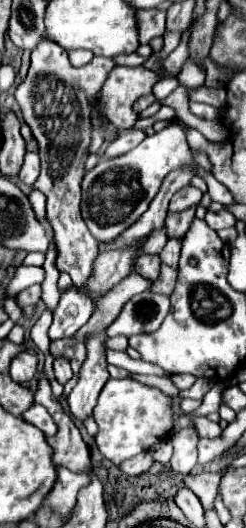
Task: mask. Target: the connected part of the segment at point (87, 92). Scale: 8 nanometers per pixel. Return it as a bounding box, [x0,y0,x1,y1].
[16,39,114,285]

